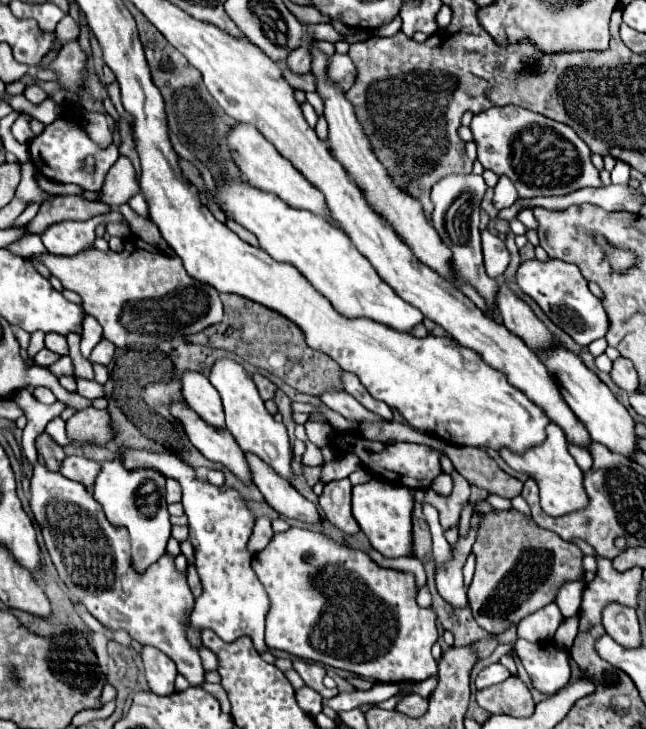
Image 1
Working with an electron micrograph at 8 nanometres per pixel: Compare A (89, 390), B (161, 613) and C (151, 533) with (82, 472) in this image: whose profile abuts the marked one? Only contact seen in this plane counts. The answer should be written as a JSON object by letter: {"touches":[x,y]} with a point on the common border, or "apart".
{"A":"apart","B":{"touches":[75,480]},"C":{"touches":[95,476]}}

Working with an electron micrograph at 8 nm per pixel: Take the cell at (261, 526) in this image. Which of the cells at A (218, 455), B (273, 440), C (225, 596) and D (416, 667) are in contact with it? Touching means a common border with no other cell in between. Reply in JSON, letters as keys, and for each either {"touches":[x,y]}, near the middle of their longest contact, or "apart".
{"A":"apart","B":"apart","C":{"touches":[249,538]},"D":{"touches":[265,546]}}

